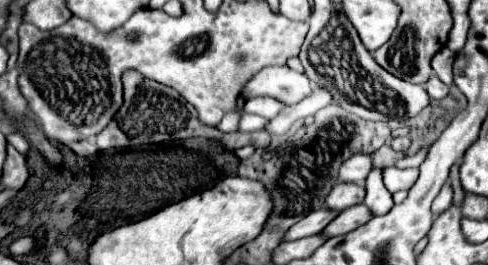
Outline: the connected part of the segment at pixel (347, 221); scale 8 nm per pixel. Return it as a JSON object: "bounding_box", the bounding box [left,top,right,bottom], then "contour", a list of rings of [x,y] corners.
{"bounding_box":[322,204,372,236],"contour":[[[358,204],[358,206],[352,206],[352,208],[346,208],[342,214],[338,214],[338,218],[334,222],[330,222],[322,234],[328,234],[328,236],[340,236],[340,234],[346,234],[346,232],[352,232],[354,228],[360,228],[362,224],[366,224],[366,220],[372,218],[372,212],[368,210],[366,204]]]}

